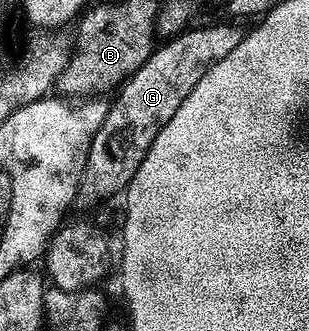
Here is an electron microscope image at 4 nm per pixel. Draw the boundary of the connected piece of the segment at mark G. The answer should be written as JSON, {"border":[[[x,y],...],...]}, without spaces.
{"border":[[[228,23],[185,30],[161,43],[150,59],[123,83],[106,122],[94,138],[84,171],[87,187],[92,187],[97,197],[112,198],[115,192],[123,193],[127,189],[138,166],[142,166],[142,158],[146,158],[154,138],[158,138],[166,122],[174,118],[178,106],[186,102],[190,90],[202,82],[202,74],[206,74],[210,66],[218,66],[218,62],[222,62],[222,58],[226,58],[226,54],[231,54],[242,42],[245,29],[240,29],[239,23]]]}

